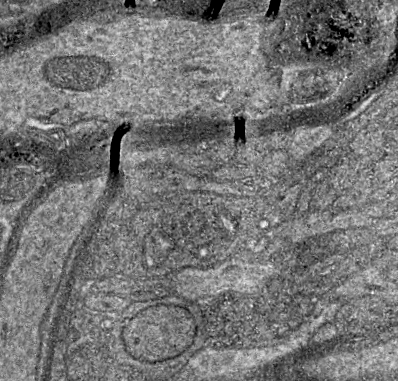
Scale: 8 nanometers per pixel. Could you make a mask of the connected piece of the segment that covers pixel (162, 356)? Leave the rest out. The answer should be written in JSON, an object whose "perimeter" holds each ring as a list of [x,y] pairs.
{"perimeter":[[[158,304],[136,314],[123,328],[122,339],[131,356],[138,360],[156,362],[180,355],[193,343],[195,334],[195,320],[186,308]]]}

